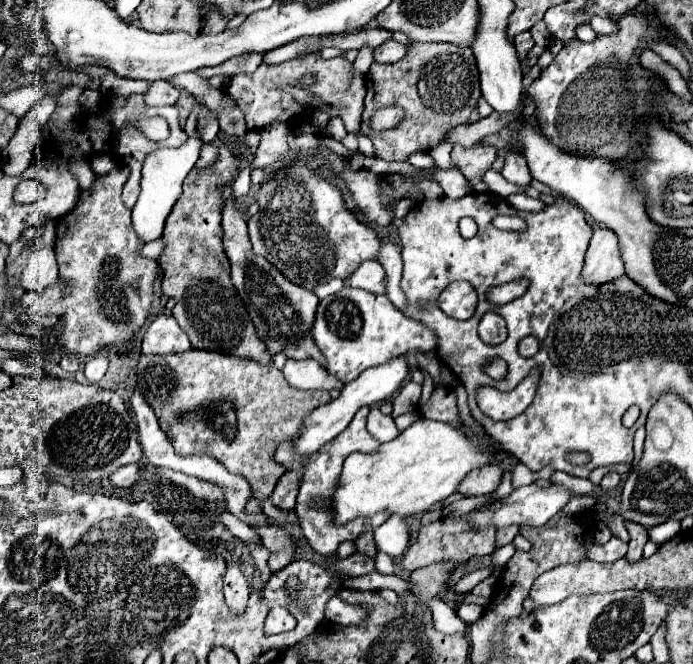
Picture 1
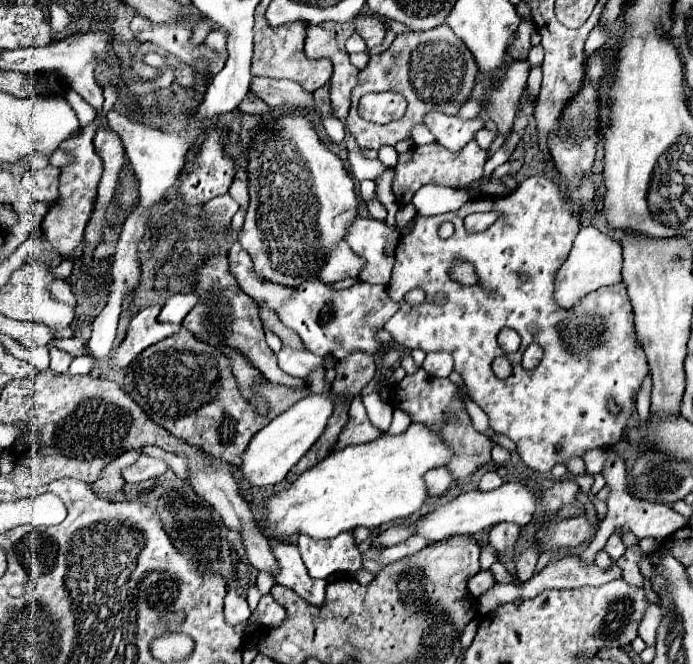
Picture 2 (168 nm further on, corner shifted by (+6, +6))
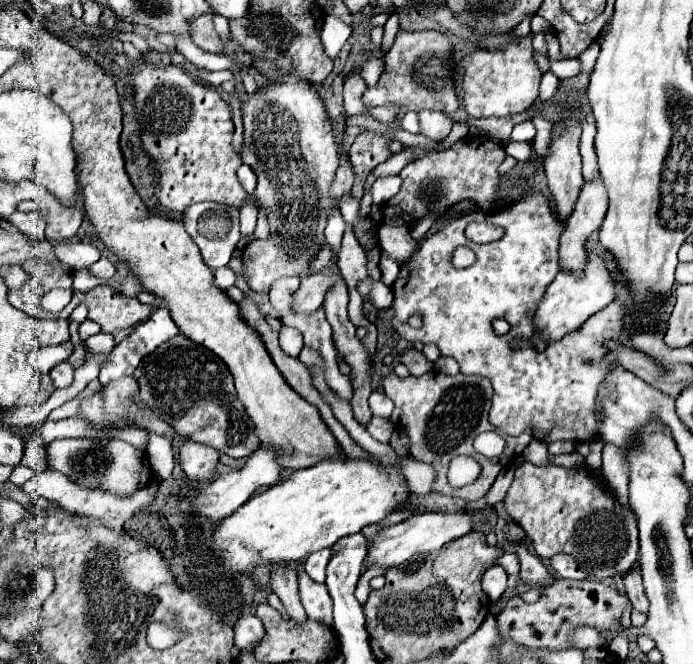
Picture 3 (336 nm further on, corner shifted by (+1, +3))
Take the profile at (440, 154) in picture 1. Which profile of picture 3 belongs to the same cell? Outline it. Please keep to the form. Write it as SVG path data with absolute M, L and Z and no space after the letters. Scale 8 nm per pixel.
M405 113L405 115L403 115L403 119L401 119L401 127L403 127L405 131L409 131L409 133L415 133L415 135L419 135L419 133L421 133L419 119L417 119L417 115L415 115L415 113Z

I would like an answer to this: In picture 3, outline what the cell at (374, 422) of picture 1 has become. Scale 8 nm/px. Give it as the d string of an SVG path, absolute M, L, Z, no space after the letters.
M373 391L371 397L369 397L369 407L371 407L371 413L373 413L373 415L391 419L391 413L393 413L393 401L391 401L385 393Z

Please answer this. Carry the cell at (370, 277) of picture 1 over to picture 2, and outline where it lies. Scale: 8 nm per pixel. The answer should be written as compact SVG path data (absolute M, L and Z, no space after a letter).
M342 240L330 248L330 254L326 256L322 270L318 272L318 280L334 284L344 278L358 278L362 264L362 258L358 258L358 254L354 254L350 246L346 246L346 242Z

